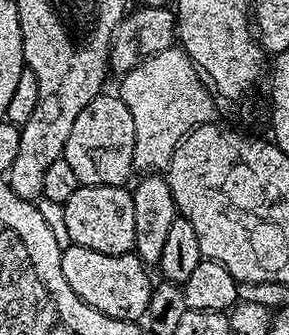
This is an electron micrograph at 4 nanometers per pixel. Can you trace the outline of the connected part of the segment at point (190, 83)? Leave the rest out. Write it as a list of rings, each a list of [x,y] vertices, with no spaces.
[[[180,46],[168,48],[146,57],[122,77],[119,95],[135,123],[134,167],[141,172],[161,172],[168,169],[174,150],[199,125],[215,119],[216,99],[201,82],[202,73]]]

